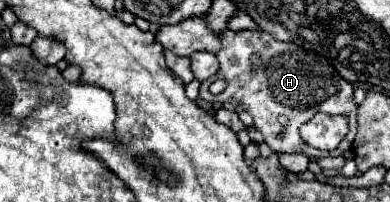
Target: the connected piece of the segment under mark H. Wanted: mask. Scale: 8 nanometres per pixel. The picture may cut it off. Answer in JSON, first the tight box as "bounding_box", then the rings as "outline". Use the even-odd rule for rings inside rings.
{"bounding_box":[200,30,358,158],"outline":[[[226,30],[222,32],[222,44],[224,48],[216,54],[220,60],[220,70],[214,76],[228,80],[228,86],[222,94],[212,96],[208,92],[208,86],[212,84],[212,78],[204,80],[200,86],[200,98],[208,102],[224,102],[224,100],[236,100],[238,104],[246,106],[246,112],[254,116],[254,126],[262,132],[264,142],[276,150],[276,152],[292,152],[292,154],[308,154],[310,158],[328,158],[328,156],[342,156],[344,150],[348,150],[354,142],[358,122],[358,106],[354,102],[354,88],[350,82],[346,82],[334,66],[330,66],[328,60],[320,58],[314,60],[308,52],[302,52],[300,46],[288,44],[288,42],[278,42],[270,34],[262,30],[244,30],[244,32],[234,32]],[[258,52],[262,56],[262,64],[256,70],[256,74],[250,70],[250,56]],[[318,112],[328,112],[328,114],[346,114],[350,132],[344,138],[344,142],[334,150],[334,152],[324,152],[306,146],[306,142],[300,138],[300,126],[306,124],[314,114]],[[278,116],[286,116],[290,124],[282,128],[278,124]]]}

